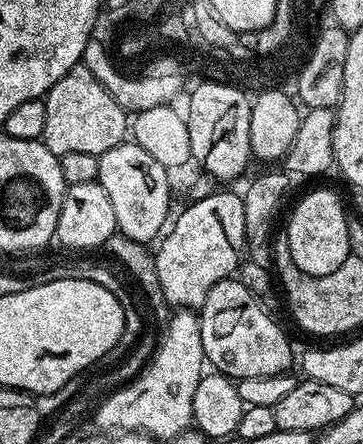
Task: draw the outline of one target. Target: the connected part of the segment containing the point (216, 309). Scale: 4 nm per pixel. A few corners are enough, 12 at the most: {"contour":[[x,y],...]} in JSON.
{"contour":[[235,277],[199,308],[206,362],[232,380],[286,374],[293,351]]}

